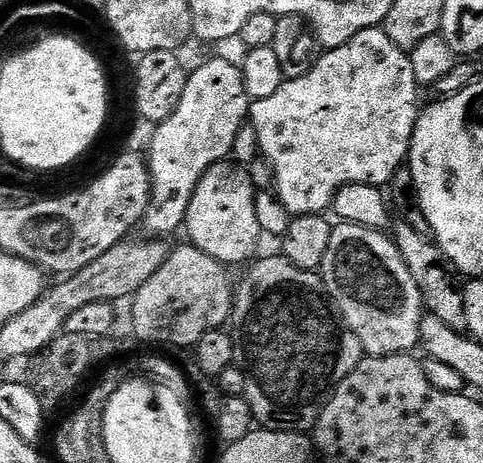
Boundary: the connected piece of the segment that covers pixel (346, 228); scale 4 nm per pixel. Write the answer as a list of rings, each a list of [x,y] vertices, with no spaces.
[[[344,222],[332,226],[321,274],[327,285],[327,294],[331,296],[343,322],[357,333],[368,356],[401,355],[414,352],[414,347],[420,346],[421,321],[425,314],[421,289],[417,289],[417,281],[413,281],[409,265],[405,265],[401,253],[384,232]]]

